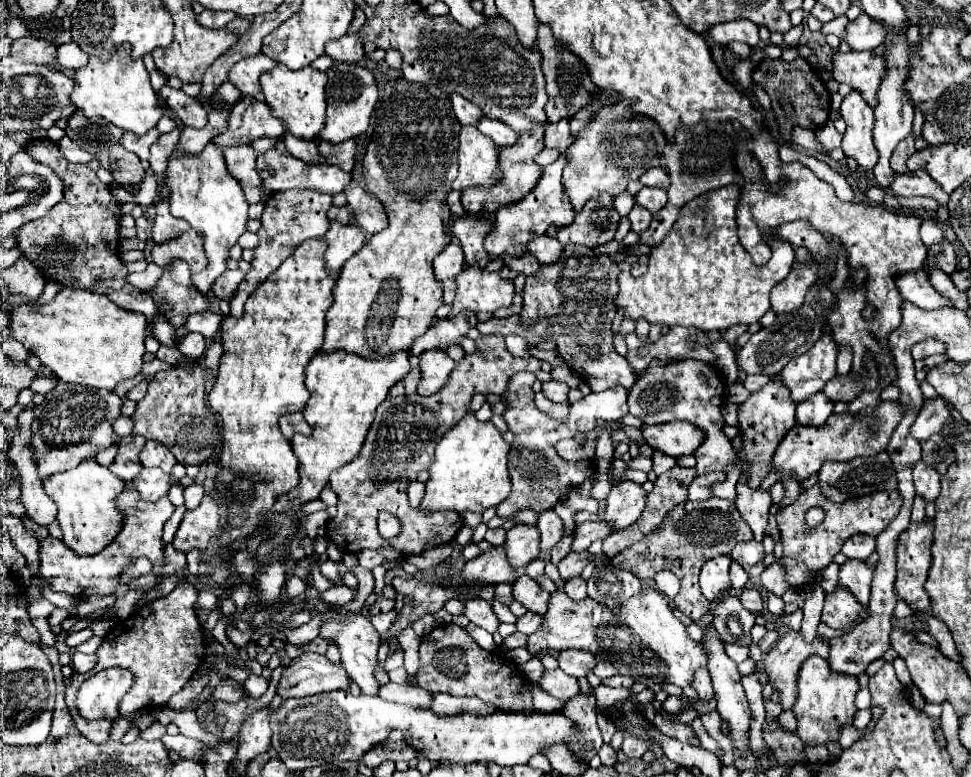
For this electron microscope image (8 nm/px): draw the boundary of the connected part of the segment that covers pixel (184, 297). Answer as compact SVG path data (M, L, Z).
M176 262L172 270L166 270L160 282L152 292L154 302L160 306L164 302L164 310L168 310L172 326L180 328L186 324L190 314L208 310L208 298L196 290L190 278L190 270L186 262Z

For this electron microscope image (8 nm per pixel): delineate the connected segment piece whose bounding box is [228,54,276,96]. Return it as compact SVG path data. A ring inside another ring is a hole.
M256 54L252 58L244 58L236 62L236 66L232 66L232 70L228 72L228 78L244 96L254 96L262 90L258 82L260 74L272 70L274 66L276 62L272 62L272 58L264 54Z

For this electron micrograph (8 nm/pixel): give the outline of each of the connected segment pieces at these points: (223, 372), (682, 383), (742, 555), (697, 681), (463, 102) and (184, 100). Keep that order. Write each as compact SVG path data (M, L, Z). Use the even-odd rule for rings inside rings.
M314 238L302 242L302 246L298 246L298 250L276 270L276 274L272 274L272 278L262 282L250 294L244 316L240 320L230 316L228 320L222 322L220 334L222 334L224 354L220 358L218 378L208 394L212 410L220 414L224 422L224 444L222 444L222 454L218 458L218 466L222 466L222 472L216 476L214 490L222 500L228 502L228 524L236 528L234 534L238 534L240 544L258 536L258 526L268 516L272 504L276 502L276 496L296 488L300 480L298 458L292 452L290 440L286 440L280 434L278 418L280 414L286 412L302 412L302 408L310 398L310 392L304 386L304 366L310 362L312 354L316 354L316 350L320 350L322 346L324 328L326 328L324 314L334 302L332 288L336 280L338 276L328 272L324 266L324 240ZM236 478L254 482L252 496L232 492L232 482Z
M696 360L674 362L672 366L658 366L654 362L648 374L638 376L636 386L632 388L628 396L630 414L640 418L642 424L664 424L664 422L674 422L674 420L686 420L706 430L706 438L694 454L698 460L696 472L702 476L696 476L692 484L688 486L690 500L708 500L710 484L724 480L726 474L704 474L704 472L724 470L724 466L732 462L732 444L722 432L722 424L724 424L722 414L720 414L722 402L724 402L724 382L720 380L720 372L714 366L702 364Z
M748 540L744 544L736 544L732 554L730 554L730 558L734 562L738 562L746 570L746 574L750 578L760 576L762 570L764 570L764 564L762 564L764 562L764 550L762 550L762 544L756 542L756 540Z
M706 668L696 672L692 688L698 692L698 700L700 702L708 702L712 698L712 682L710 682L710 674L708 674Z
M452 94L452 104L454 104L454 112L456 112L456 118L460 120L460 124L476 126L480 122L480 118L484 116L484 112L478 106L468 102L466 98L460 98L460 94Z
M162 86L160 96L180 116L180 120L186 126L204 128L208 124L208 112L196 98L190 98L182 90L174 90L170 86Z

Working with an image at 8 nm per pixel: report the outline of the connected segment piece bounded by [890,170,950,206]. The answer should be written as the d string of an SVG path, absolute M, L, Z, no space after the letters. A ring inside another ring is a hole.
M912 172L912 176L896 176L890 190L896 196L928 196L934 198L940 206L946 206L950 200L950 194L944 194L944 190L940 190L940 186L924 172Z

